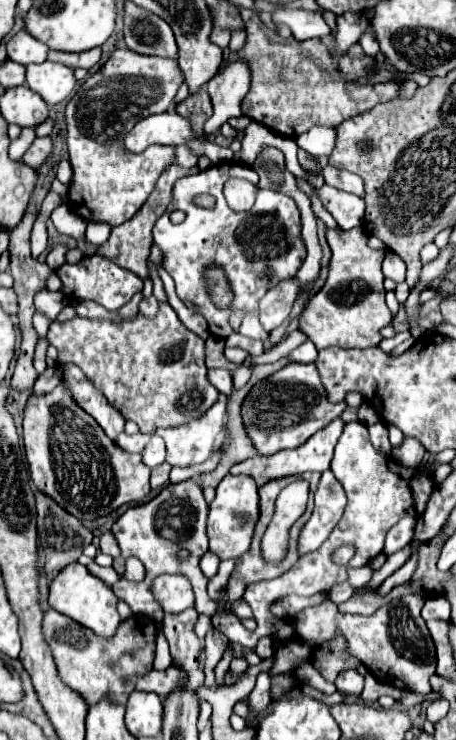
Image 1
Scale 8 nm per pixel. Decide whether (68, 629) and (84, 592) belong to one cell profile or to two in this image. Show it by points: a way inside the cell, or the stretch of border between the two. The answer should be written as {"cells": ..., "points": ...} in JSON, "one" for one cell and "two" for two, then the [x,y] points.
{"cells":"two","points":[[51,608],[67,617],[71,617],[73,621],[77,621],[83,627],[88,627],[98,636],[108,638]]}

